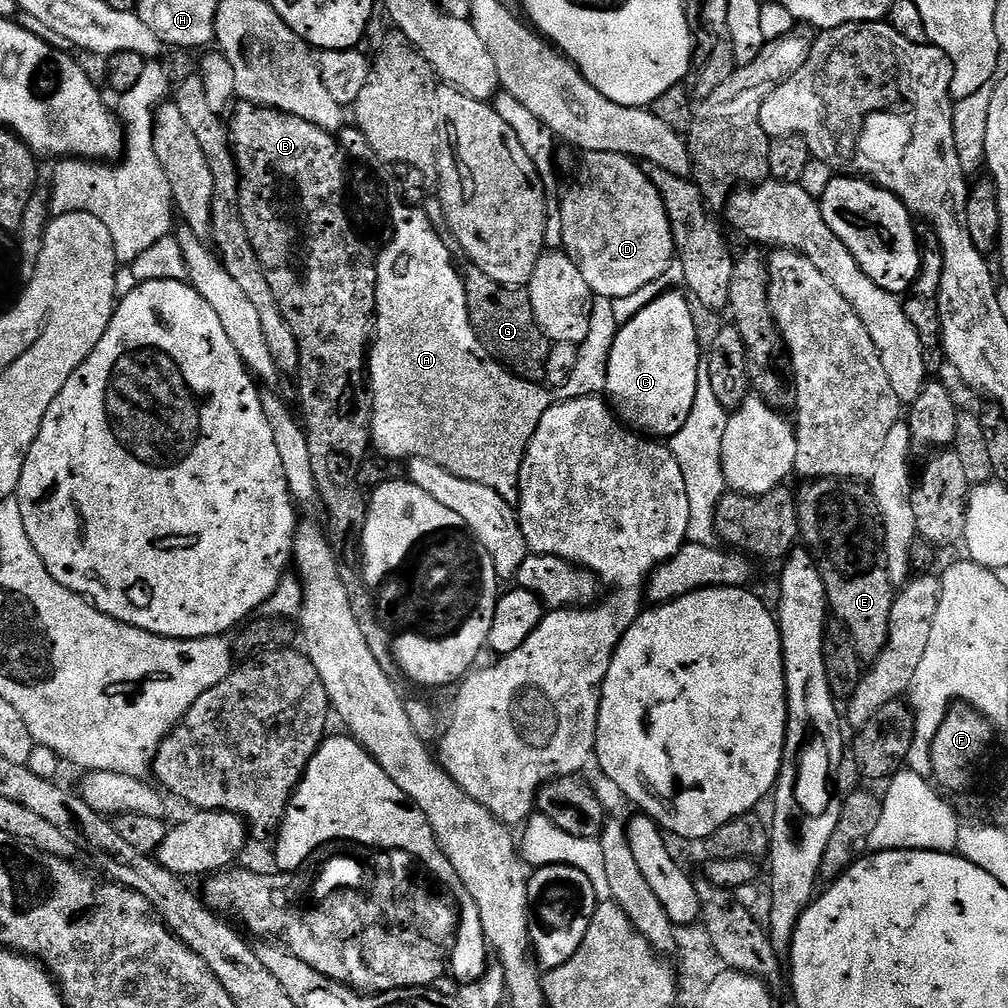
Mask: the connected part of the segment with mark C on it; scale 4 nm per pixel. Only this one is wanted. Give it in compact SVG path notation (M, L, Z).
M661 291L660 297L650 302L650 306L634 314L634 318L625 324L619 325L619 332L609 354L604 392L612 395L610 404L615 415L629 429L652 438L671 438L678 434L678 430L682 430L682 426L686 426L686 418L690 418L698 390L698 374L702 371L702 344L696 341L693 305L688 305L684 301L685 293L680 292Z

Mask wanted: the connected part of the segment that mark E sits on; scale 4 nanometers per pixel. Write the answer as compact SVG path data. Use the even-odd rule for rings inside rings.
M809 479L800 485L800 492L798 488L794 496L797 520L800 523L799 539L810 553L813 564L818 566L831 615L850 634L861 661L875 661L888 641L890 610L894 599L894 585L888 581L888 572L884 569L882 559L882 544L877 539L876 502L871 491L855 479Z

